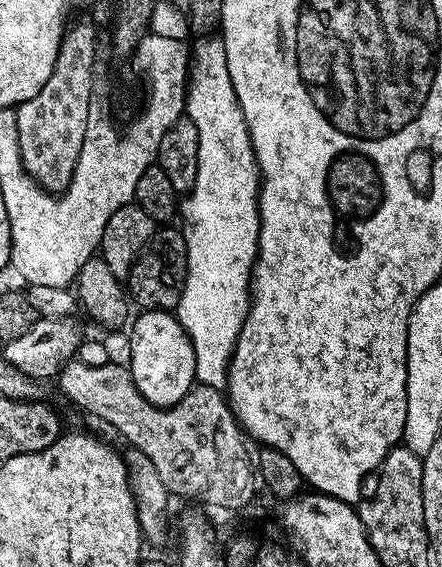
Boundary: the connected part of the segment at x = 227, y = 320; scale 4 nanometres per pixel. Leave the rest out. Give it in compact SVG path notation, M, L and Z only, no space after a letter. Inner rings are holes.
M204 34L197 40L200 41L190 48L186 116L194 122L194 126L198 126L198 178L178 208L179 215L184 215L182 231L186 238L186 278L174 315L194 346L197 381L224 390L228 387L228 362L232 359L236 339L252 304L252 268L256 265L256 243L260 233L258 201L261 179L248 127L230 82L223 35Z

